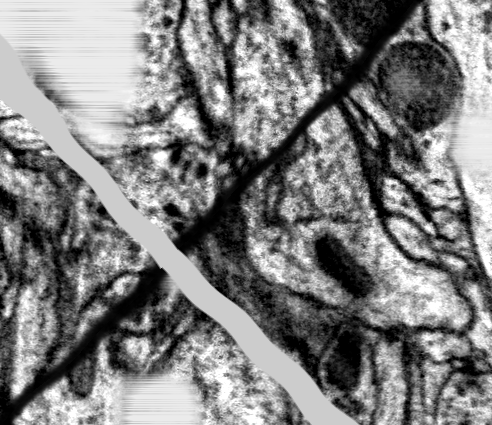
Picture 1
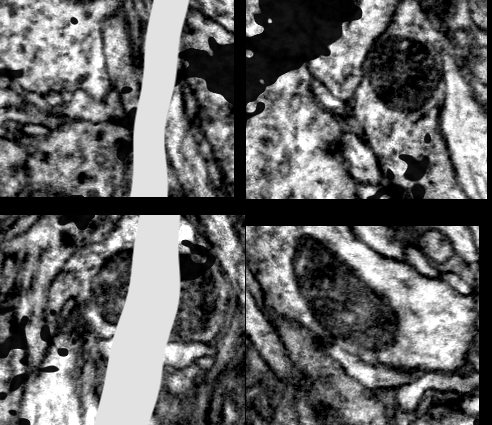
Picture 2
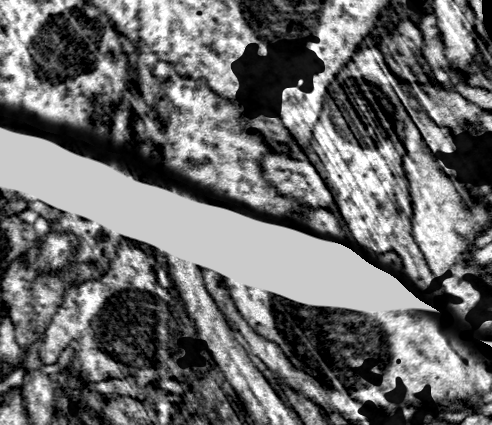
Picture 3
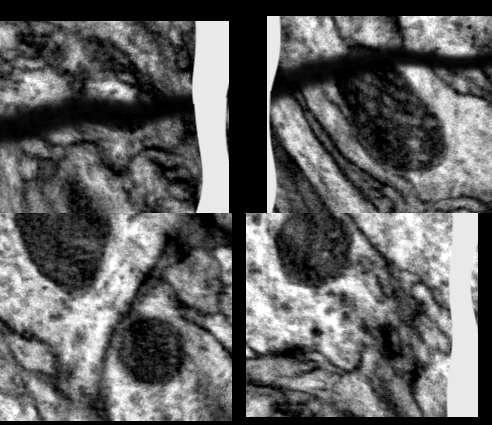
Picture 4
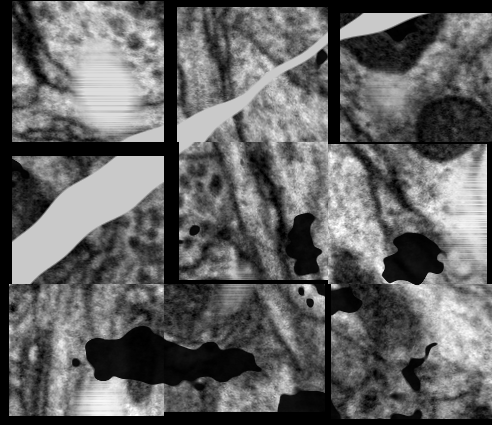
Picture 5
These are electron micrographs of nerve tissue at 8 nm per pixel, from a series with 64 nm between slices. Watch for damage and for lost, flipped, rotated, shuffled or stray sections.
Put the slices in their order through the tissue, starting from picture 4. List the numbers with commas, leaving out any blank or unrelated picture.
4, 3, 2, 5, 1

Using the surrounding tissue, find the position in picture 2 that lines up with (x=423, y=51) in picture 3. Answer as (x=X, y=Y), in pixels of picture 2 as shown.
(x=464, y=4)

